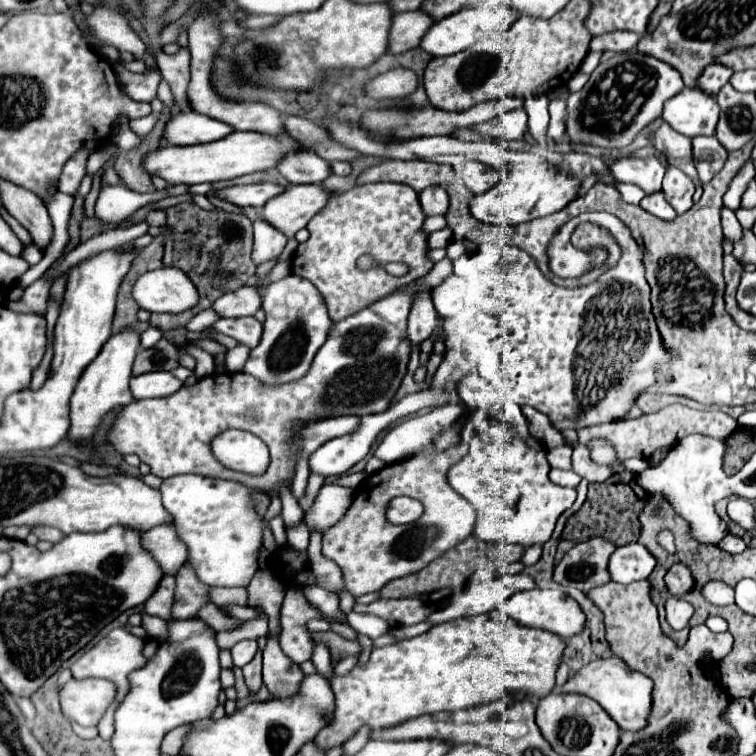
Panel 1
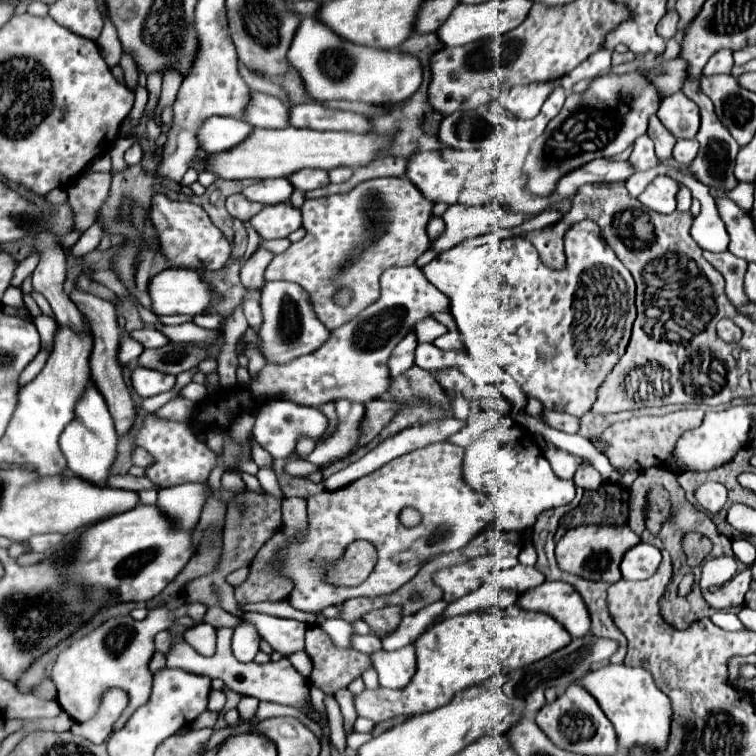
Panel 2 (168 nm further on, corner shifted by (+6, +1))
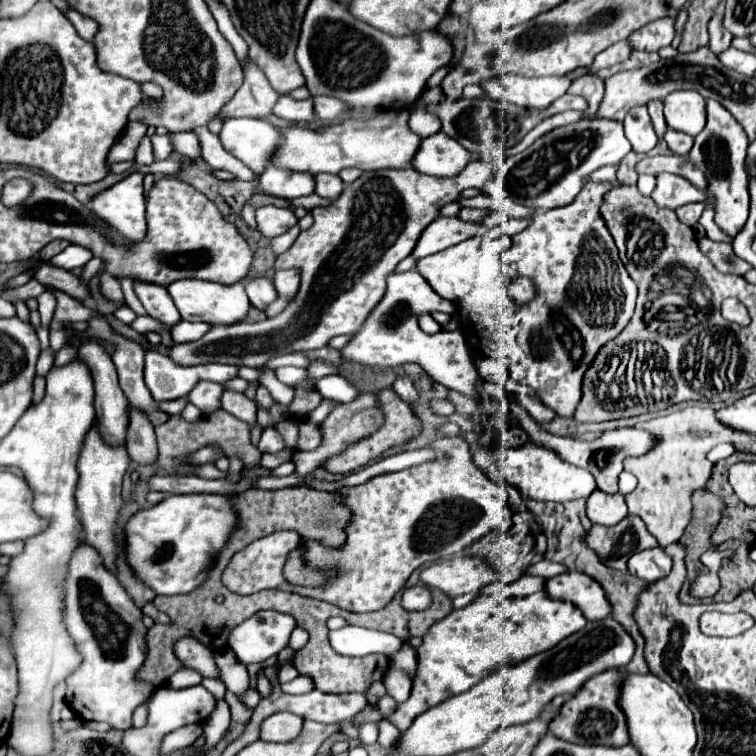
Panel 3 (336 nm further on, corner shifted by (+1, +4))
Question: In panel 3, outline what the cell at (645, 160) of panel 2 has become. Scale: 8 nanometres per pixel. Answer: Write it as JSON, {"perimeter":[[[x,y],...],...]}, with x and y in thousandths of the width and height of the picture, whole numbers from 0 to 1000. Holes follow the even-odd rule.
{"perimeter":[[[839,140],[825,156],[825,175],[839,201],[860,201],[868,193],[868,175],[854,140]]]}

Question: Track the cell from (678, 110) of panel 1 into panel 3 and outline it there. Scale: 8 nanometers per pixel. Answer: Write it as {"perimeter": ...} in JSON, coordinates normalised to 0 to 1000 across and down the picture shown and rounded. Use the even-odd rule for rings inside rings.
{"perimeter":[[[894,119],[878,130],[878,153],[884,169],[923,180],[934,164],[934,132],[921,119]]]}

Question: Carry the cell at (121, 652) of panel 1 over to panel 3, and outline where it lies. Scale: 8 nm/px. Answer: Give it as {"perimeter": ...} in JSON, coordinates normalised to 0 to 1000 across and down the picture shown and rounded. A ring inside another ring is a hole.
{"perimeter":[[[108,720],[90,746],[87,828],[106,865],[111,865],[106,886],[90,894],[87,931],[114,955],[138,952],[153,966],[169,966],[180,934],[193,929],[201,918],[201,907],[180,902],[177,897],[196,862],[196,833],[188,825],[185,804],[159,775],[156,765],[138,754],[132,733],[116,720]]]}

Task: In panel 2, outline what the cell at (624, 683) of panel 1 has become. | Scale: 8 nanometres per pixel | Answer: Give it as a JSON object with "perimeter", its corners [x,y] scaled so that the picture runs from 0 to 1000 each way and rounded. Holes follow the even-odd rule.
{"perimeter":[[[800,880],[779,888],[763,903],[790,925],[792,935],[813,962],[821,991],[832,991],[835,985],[856,985],[858,991],[882,988],[888,933],[885,922],[864,903],[861,890],[853,885],[835,885],[829,880]]]}

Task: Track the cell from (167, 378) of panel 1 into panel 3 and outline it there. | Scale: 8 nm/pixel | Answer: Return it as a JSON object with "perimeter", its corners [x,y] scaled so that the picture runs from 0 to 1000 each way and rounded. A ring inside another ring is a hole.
{"perimeter":[[[209,463],[193,466],[190,503],[206,532],[246,526],[265,503],[280,503],[296,508],[312,497],[315,484],[299,484],[299,481],[238,484]]]}

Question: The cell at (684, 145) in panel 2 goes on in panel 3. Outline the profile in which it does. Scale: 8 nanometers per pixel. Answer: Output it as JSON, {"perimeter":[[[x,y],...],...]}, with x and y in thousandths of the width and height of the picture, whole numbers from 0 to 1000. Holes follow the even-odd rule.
{"perimeter":[[[881,172],[878,185],[881,185],[884,196],[886,196],[892,204],[902,204],[902,206],[910,204],[910,198],[915,196],[915,188],[918,188],[915,180],[907,180],[907,177],[892,175],[892,172]]]}

